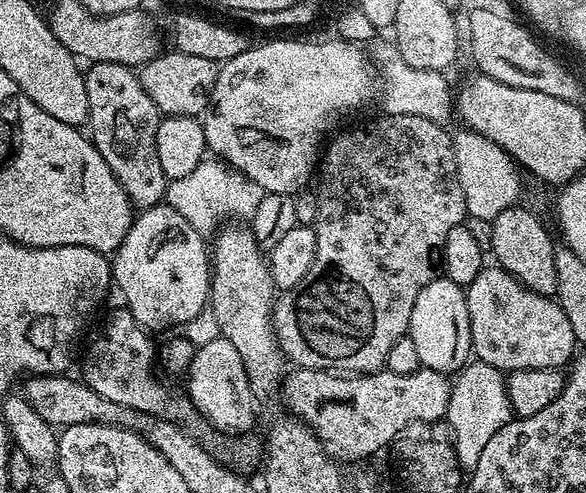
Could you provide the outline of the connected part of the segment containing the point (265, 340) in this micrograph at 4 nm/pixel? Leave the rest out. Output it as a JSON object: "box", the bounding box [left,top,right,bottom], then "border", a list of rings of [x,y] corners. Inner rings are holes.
{"box":[209,223,289,403],"border":[[[231,223],[222,228],[215,247],[213,243],[209,312],[217,321],[219,336],[237,347],[237,355],[241,355],[241,363],[245,363],[245,375],[249,375],[256,402],[263,403],[280,396],[289,372],[289,362],[277,343],[275,329],[271,325],[271,310],[275,308],[277,290],[271,282],[267,258],[250,228],[238,229],[237,225]]]}

